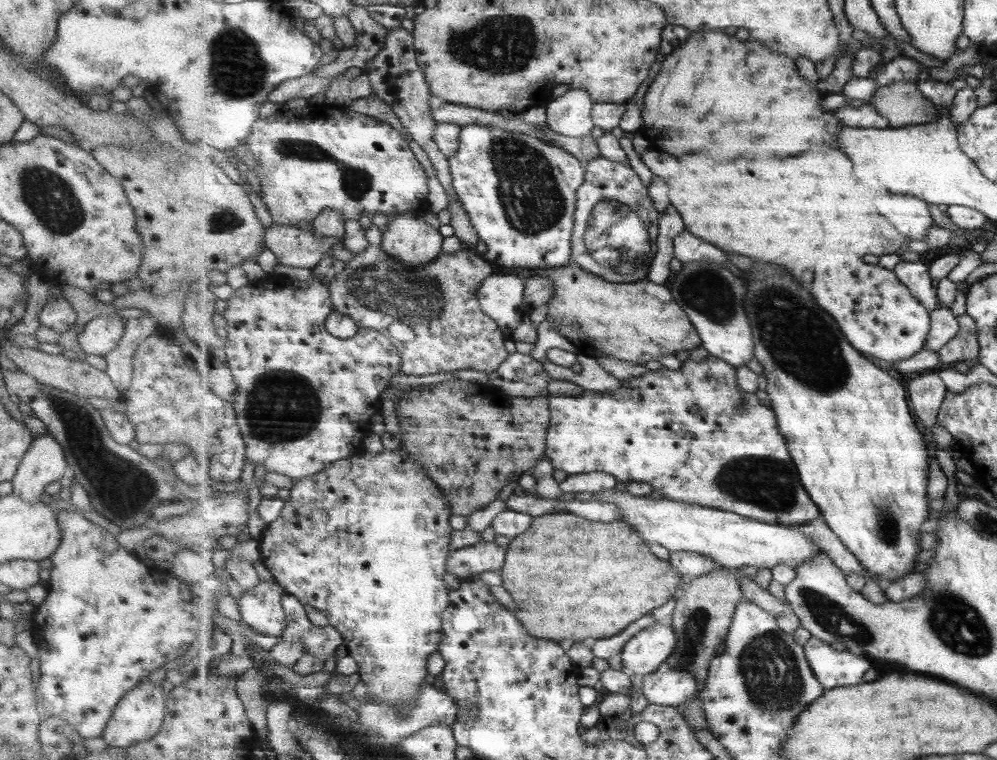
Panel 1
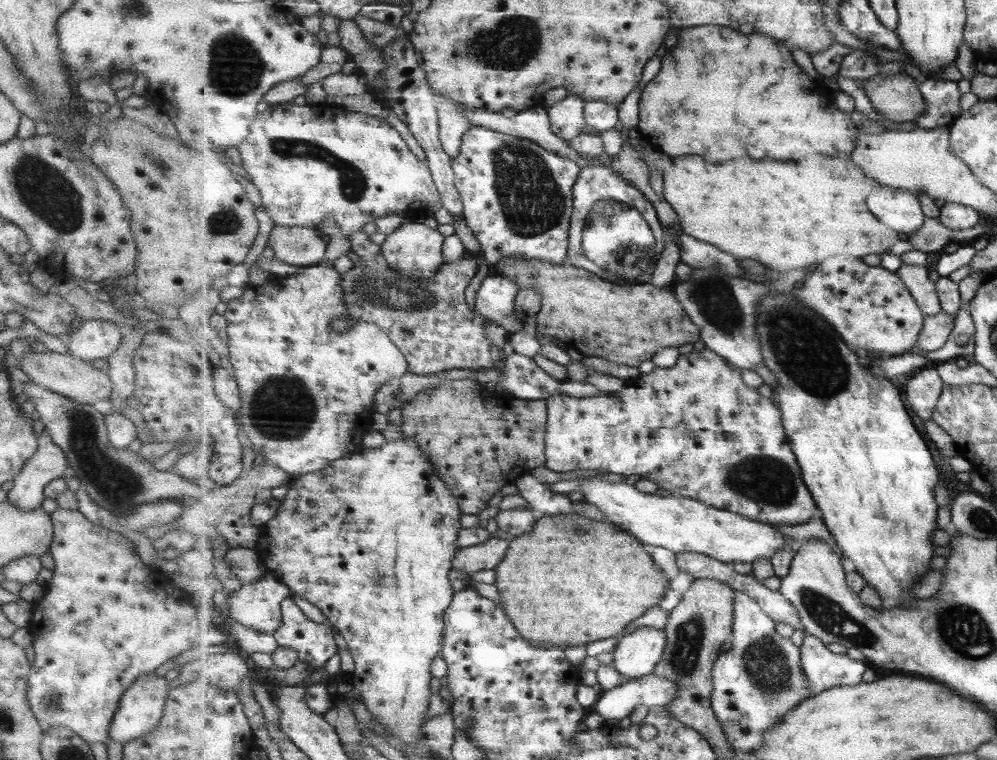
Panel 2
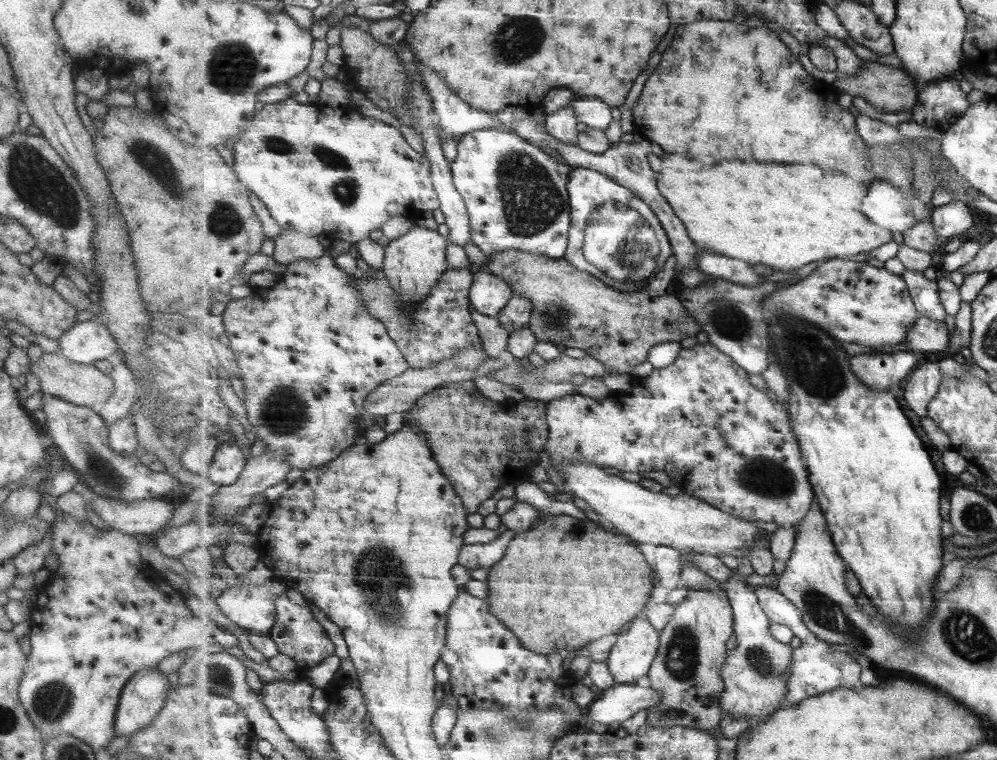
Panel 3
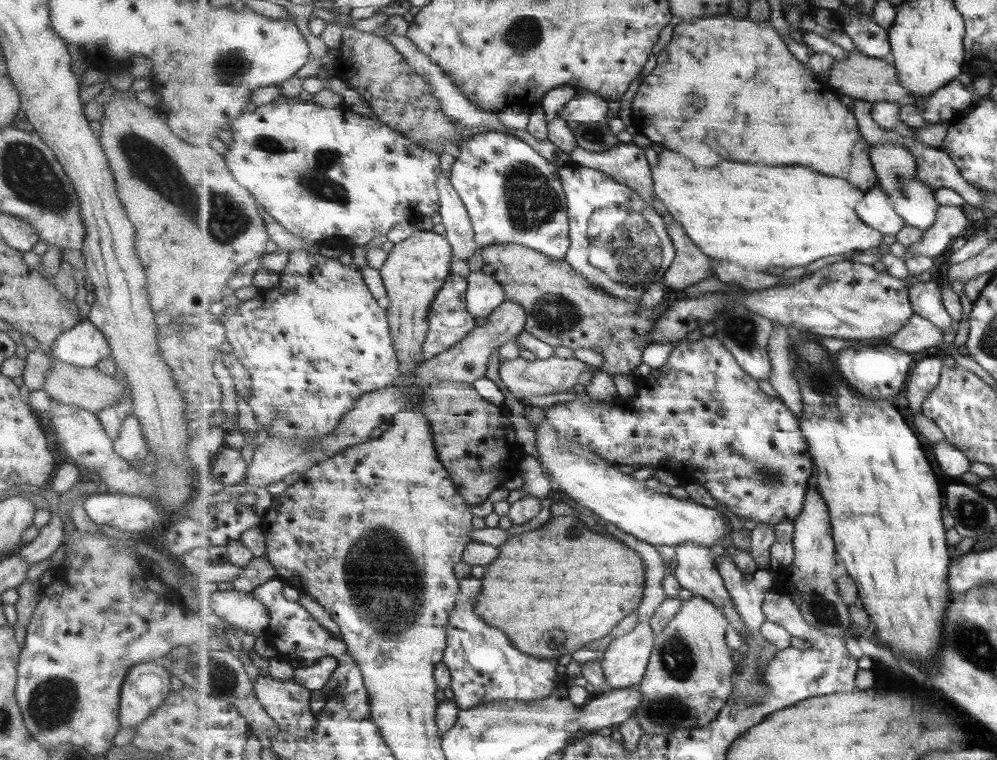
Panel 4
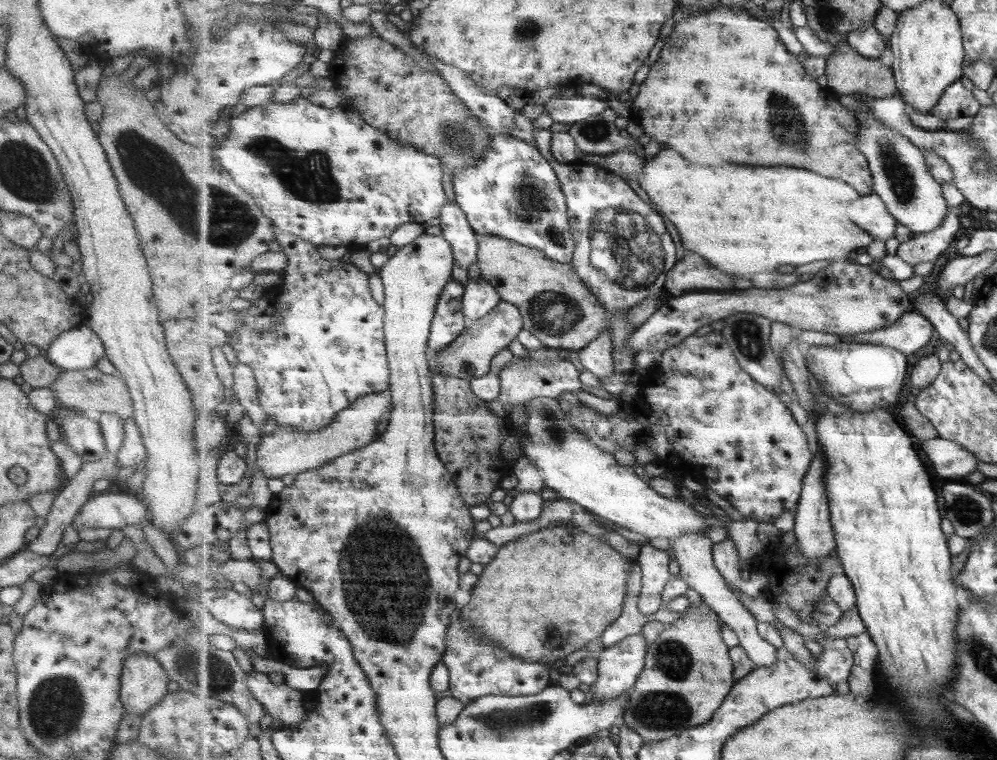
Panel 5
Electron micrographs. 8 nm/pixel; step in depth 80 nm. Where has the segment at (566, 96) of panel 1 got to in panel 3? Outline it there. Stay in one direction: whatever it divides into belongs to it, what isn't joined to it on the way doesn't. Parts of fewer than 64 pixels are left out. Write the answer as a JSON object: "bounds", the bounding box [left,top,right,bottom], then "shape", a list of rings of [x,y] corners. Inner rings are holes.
{"bounds":[545,99,580,145],"shape":[[[571,99],[568,104],[555,113],[546,115],[545,125],[547,132],[557,140],[565,144],[577,145],[580,135],[579,130],[577,130],[577,122],[580,122],[580,120],[574,111]]]}

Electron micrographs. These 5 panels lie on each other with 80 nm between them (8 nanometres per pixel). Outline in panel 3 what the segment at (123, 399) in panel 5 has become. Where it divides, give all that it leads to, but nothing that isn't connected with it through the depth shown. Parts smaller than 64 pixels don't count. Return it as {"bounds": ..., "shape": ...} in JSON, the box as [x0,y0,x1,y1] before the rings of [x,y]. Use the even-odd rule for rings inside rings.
{"bounds":[29,353,114,407],"shape":[[[42,353],[37,362],[30,362],[29,371],[38,378],[43,394],[75,405],[91,407],[98,402],[106,402],[114,391],[114,382],[109,375],[103,374],[93,365],[77,364],[56,353]]]}

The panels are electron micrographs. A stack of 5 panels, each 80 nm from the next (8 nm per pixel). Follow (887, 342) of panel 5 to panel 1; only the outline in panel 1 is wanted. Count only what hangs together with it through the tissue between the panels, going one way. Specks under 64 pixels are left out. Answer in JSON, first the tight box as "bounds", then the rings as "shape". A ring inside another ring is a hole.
{"bounds":[925,306,959,352],"shape":[[[941,306],[931,313],[931,330],[925,348],[939,352],[959,332],[959,320],[953,312]]]}

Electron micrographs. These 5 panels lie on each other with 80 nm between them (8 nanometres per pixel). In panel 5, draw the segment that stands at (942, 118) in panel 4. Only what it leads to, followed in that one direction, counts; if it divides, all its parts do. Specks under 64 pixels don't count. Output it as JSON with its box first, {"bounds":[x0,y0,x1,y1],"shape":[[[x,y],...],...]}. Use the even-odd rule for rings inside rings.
{"bounds":[931,80,981,121],"shape":[[[959,80],[947,88],[931,114],[946,121],[947,118],[961,118],[961,116],[974,117],[981,107],[975,94],[965,88],[963,82]]]}

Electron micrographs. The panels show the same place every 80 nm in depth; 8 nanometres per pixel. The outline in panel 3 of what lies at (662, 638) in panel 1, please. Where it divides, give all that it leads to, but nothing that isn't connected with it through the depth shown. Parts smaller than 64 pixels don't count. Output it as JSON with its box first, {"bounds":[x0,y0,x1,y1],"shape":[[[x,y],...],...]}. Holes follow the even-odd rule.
{"bounds":[606,617,660,685],"shape":[[[639,617],[631,622],[626,633],[617,636],[616,643],[610,650],[610,656],[606,662],[611,669],[611,675],[615,677],[617,685],[636,684],[643,676],[648,677],[653,666],[660,645],[660,632],[644,617]]]}

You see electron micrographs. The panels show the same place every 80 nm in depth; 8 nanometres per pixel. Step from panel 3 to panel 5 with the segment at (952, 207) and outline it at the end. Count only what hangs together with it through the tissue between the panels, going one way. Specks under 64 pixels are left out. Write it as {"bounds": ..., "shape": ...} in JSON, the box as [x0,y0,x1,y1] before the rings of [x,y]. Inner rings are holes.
{"bounds":[895,209,962,266],"shape":[[[951,209],[947,219],[937,230],[913,235],[907,242],[901,244],[895,256],[911,266],[917,266],[922,262],[935,262],[953,242],[958,240],[957,234],[962,233],[959,213],[957,209]]]}

